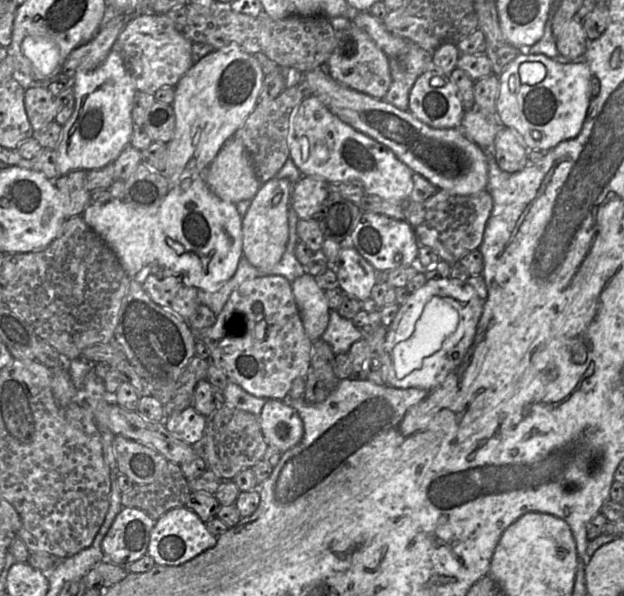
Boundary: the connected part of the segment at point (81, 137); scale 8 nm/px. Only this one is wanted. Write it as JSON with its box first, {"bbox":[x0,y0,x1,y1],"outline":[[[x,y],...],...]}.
{"bbox":[57,50,137,176],"outline":[[[117,50],[111,51],[96,69],[77,71],[73,79],[73,88],[74,111],[62,126],[61,139],[57,146],[58,176],[76,170],[101,169],[112,164],[130,144],[134,128],[131,111],[137,88]]]}

